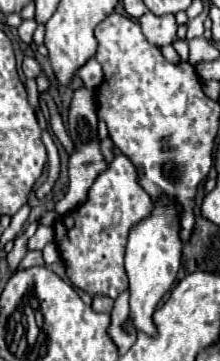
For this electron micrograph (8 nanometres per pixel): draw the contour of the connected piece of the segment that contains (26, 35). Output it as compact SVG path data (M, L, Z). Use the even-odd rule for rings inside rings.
M34 19L31 20L23 20L21 25L18 27L18 34L20 39L26 43L27 45L32 44L33 34L35 29L37 28L37 23Z

